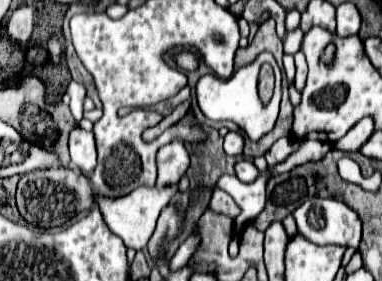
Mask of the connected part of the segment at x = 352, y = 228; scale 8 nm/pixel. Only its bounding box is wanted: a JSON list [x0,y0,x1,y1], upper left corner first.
[294,196,362,248]

